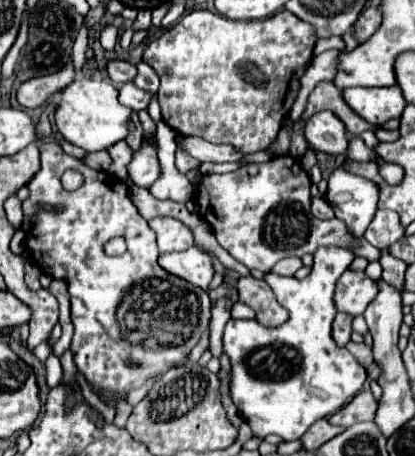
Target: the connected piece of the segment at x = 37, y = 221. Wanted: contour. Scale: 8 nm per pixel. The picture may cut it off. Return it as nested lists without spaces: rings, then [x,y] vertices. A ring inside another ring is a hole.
[[[43,141],[39,151],[41,169],[29,179],[29,197],[21,203],[23,215],[33,221],[33,229],[25,239],[25,249],[43,273],[67,283],[71,319],[75,325],[71,353],[75,365],[79,355],[79,371],[93,385],[93,391],[107,389],[129,393],[141,387],[145,379],[185,363],[189,351],[209,325],[209,295],[173,277],[157,263],[159,251],[155,245],[155,231],[139,215],[123,179],[87,167],[81,159],[67,155],[55,141]],[[65,169],[83,173],[85,183],[81,189],[63,189],[61,175]],[[43,205],[61,205],[63,211],[43,211]],[[117,235],[127,241],[127,251],[119,257],[109,257],[103,245]],[[147,321],[155,327],[155,339],[147,339]],[[151,349],[167,349],[167,353],[159,357],[159,351]]]

